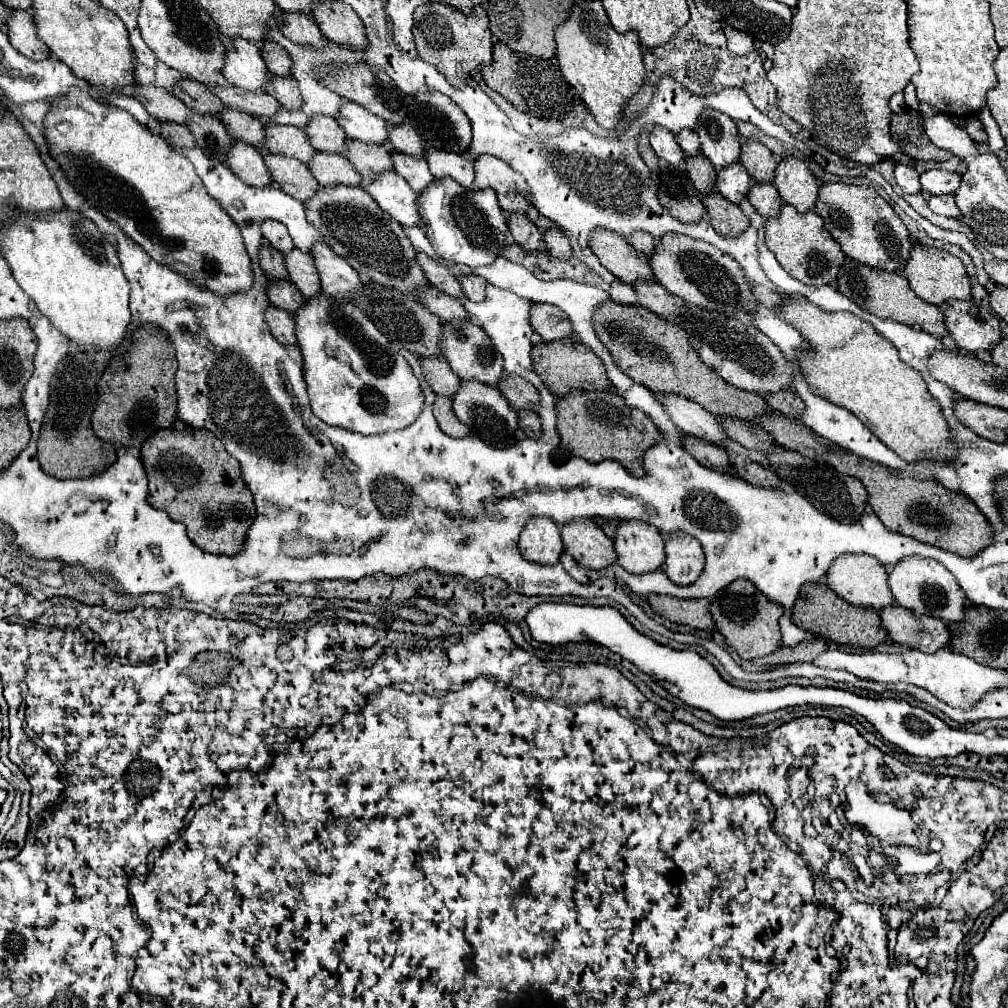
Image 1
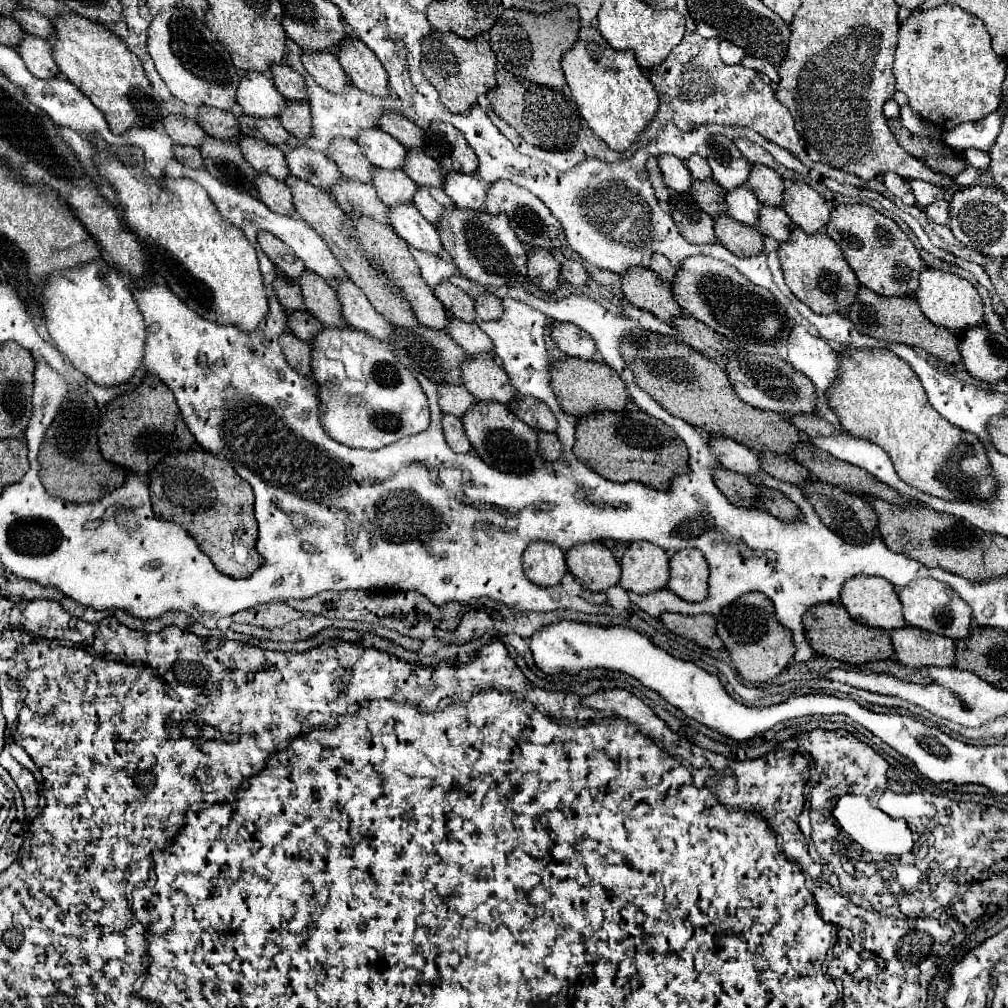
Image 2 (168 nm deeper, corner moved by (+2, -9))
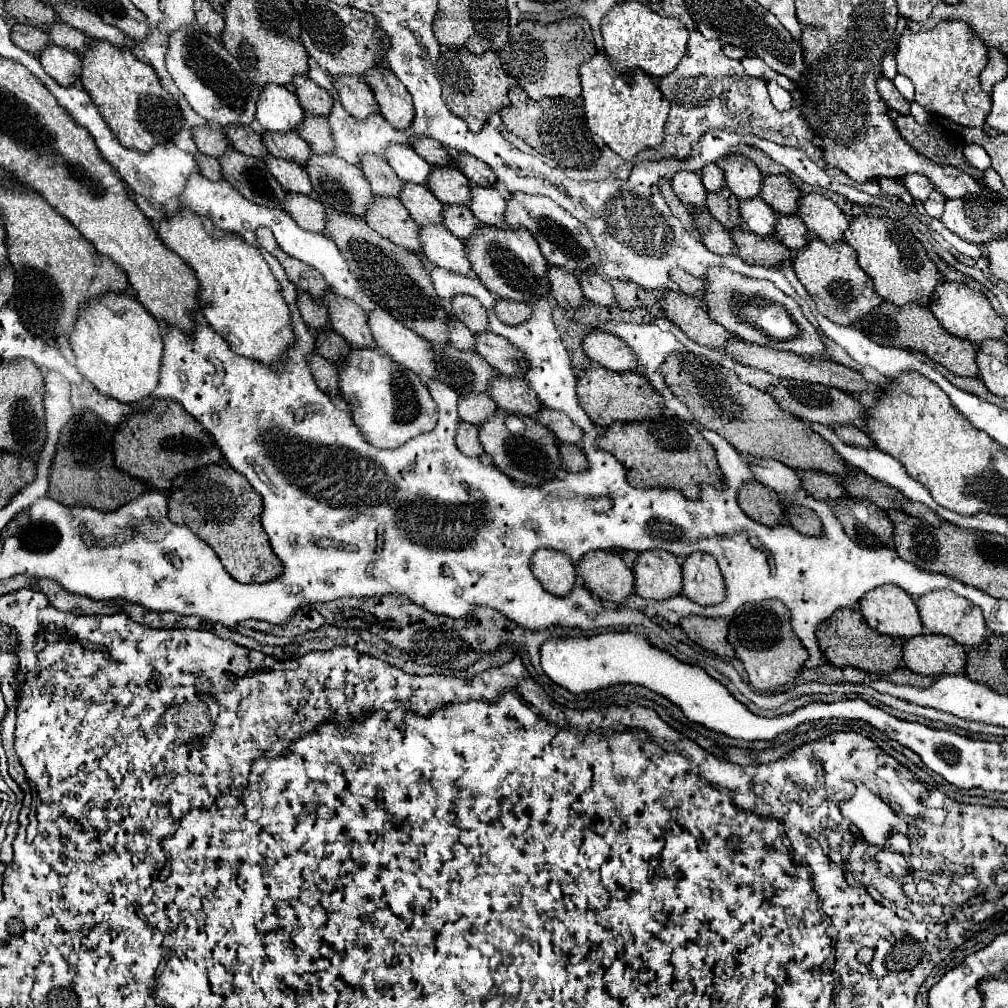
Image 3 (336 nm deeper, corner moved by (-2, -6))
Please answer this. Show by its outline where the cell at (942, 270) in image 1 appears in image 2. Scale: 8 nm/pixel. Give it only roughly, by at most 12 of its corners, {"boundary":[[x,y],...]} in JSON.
{"boundary":[[925,267],[915,299],[953,333],[985,325],[969,281]]}

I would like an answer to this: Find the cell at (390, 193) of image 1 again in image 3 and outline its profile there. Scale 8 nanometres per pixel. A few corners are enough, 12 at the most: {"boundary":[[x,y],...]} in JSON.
{"boundary":[[423,226],[425,258],[471,274],[465,244],[445,226]]}

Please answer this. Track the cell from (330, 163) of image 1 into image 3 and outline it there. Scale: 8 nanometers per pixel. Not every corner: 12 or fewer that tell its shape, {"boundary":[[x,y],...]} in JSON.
{"boundary":[[375,196],[365,220],[415,254],[419,226],[401,200]]}

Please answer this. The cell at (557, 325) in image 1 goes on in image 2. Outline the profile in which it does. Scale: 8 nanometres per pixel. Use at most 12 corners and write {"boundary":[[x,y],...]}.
{"boundary":[[553,323],[551,339],[571,357],[597,359],[593,339],[573,323]]}

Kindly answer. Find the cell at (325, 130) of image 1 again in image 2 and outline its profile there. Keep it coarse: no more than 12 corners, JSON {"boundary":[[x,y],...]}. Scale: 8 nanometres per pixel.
{"boundary":[[333,139],[327,155],[343,177],[371,183],[371,163],[353,139]]}

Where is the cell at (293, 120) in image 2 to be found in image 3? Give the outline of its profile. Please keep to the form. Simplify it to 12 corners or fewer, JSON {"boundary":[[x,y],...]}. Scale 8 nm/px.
{"boundary":[[307,114],[297,132],[315,154],[333,154],[327,118]]}

